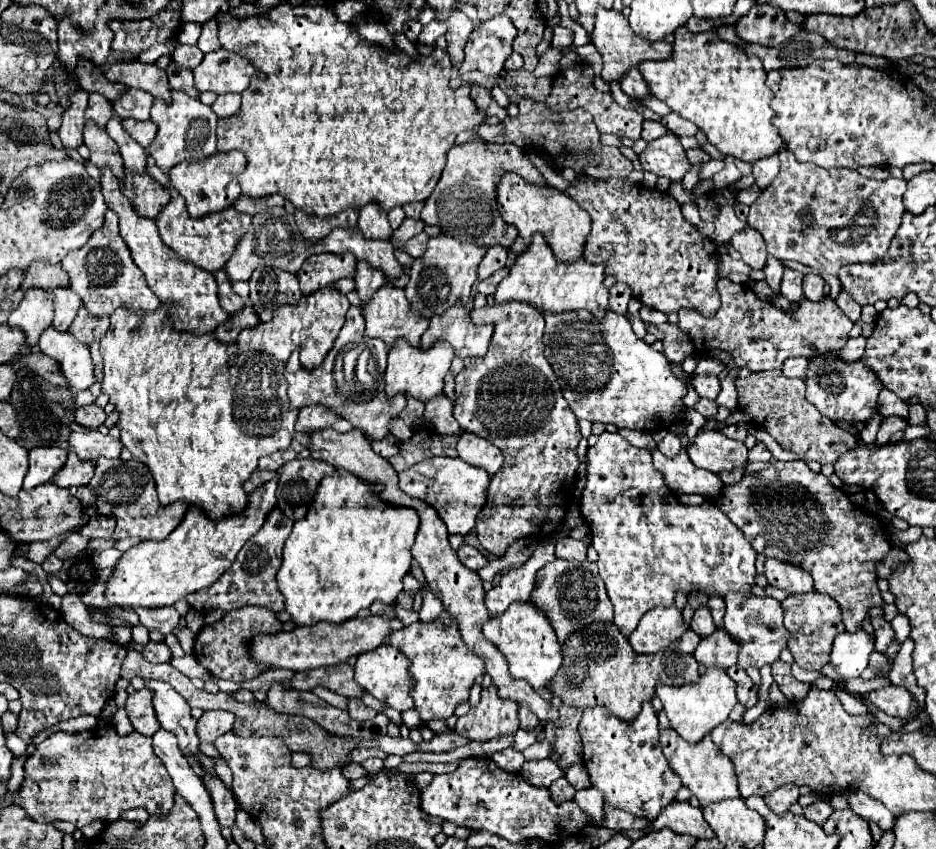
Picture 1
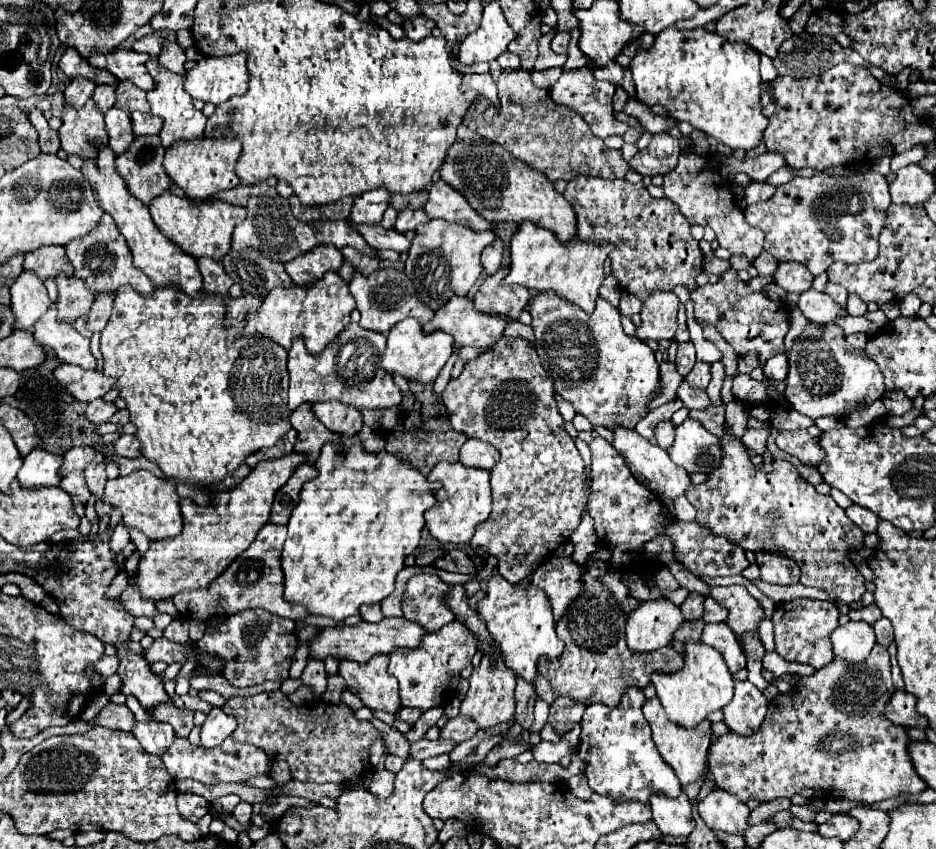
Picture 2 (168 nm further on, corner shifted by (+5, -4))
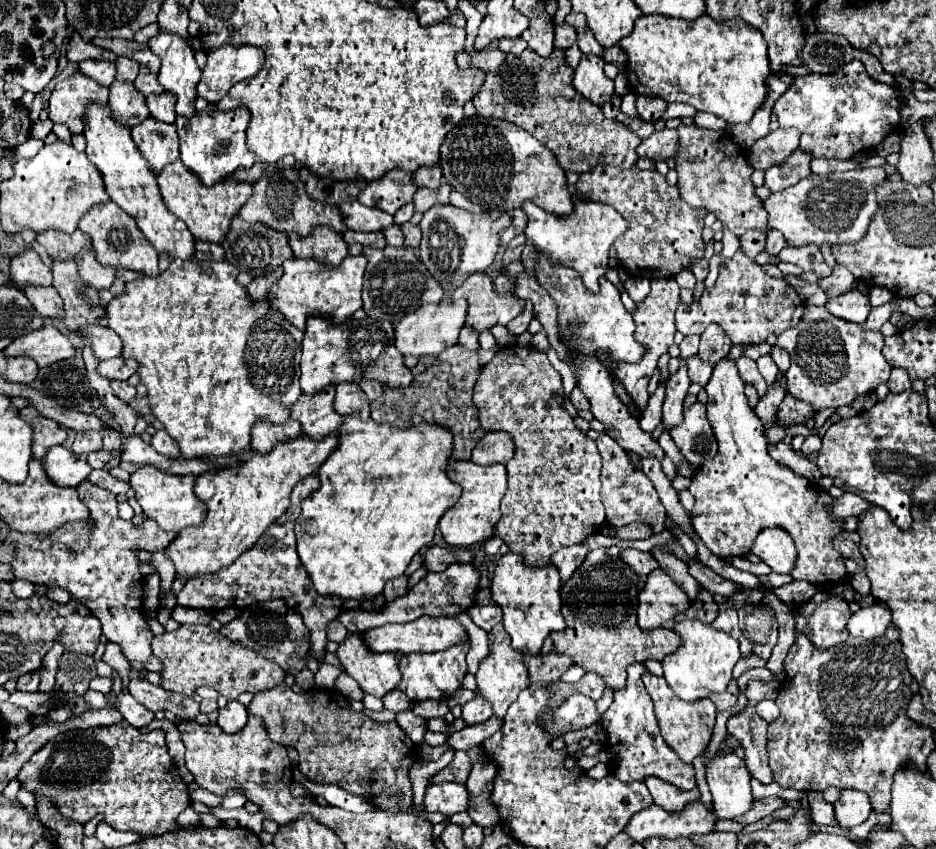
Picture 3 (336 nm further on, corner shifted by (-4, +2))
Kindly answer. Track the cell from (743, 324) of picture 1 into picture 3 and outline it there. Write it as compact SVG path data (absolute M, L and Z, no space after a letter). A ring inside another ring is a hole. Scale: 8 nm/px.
M739 249L731 259L719 265L719 277L711 289L705 289L697 301L679 303L675 325L683 335L700 335L711 323L717 323L733 343L753 345L763 343L769 335L781 335L785 329L797 325L801 315L803 301L797 291L783 279L763 273L763 269Z

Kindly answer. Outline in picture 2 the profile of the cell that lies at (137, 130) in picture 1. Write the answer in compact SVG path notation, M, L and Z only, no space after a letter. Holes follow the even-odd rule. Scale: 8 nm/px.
M132 113L132 131L136 137L142 135L158 135L162 129L162 119L156 115L144 115L144 113Z

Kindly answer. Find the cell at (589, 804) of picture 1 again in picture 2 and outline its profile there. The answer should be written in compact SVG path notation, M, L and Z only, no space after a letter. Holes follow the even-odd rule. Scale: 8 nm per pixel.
M580 773L580 775L576 775L576 777L572 777L570 781L568 781L568 789L570 789L570 793L574 795L574 797L578 797L578 799L590 799L592 795L594 795L594 791L588 787L588 781L586 781L586 777Z

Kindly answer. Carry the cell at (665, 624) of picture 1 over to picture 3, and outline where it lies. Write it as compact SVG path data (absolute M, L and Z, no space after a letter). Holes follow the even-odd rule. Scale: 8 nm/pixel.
M661 569L647 575L647 581L639 593L639 627L649 631L671 621L675 615L689 609L685 591L671 581Z

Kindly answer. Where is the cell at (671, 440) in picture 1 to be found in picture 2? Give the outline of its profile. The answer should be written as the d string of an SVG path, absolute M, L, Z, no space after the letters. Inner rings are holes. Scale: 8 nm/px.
M662 421L656 427L656 441L658 447L670 449L670 443L674 443L674 425L670 421Z

